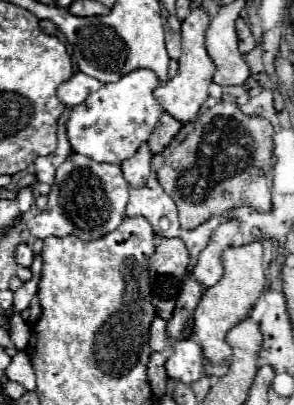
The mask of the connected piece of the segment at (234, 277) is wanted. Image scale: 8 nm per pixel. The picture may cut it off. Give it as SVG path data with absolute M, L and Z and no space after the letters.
M259 241L241 245L241 247L229 247L223 251L223 277L209 287L197 309L195 309L195 337L199 341L199 345L203 347L203 357L207 361L207 371L209 375L225 375L225 371L229 369L231 363L231 347L225 343L225 333L237 325L243 317L249 315L251 307L255 305L257 297L261 295L261 291L267 287L265 281L265 273L263 273L263 247Z

